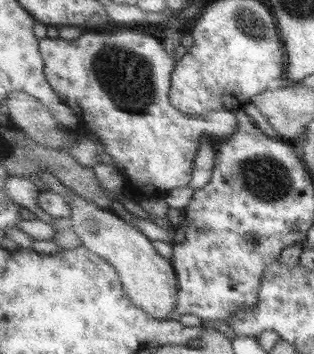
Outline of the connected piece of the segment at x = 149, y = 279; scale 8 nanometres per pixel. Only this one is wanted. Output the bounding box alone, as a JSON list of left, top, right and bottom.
[67,185,179,322]

